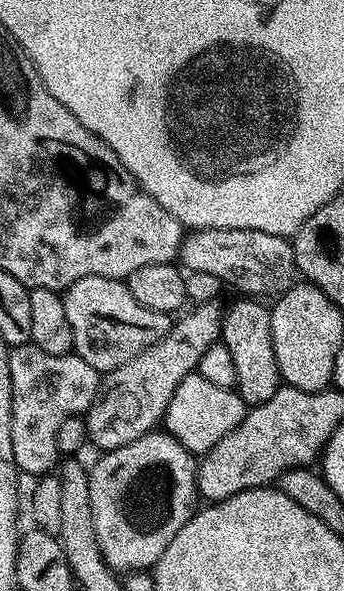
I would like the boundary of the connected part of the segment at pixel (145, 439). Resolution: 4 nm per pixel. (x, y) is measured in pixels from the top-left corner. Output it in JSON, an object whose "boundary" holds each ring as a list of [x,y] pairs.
{"boundary":[[[151,432],[101,457],[88,470],[98,542],[108,555],[111,570],[149,571],[195,511],[194,500],[198,498],[195,455],[170,434]]]}

